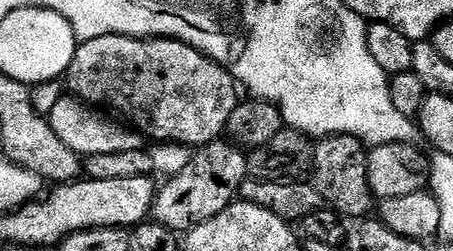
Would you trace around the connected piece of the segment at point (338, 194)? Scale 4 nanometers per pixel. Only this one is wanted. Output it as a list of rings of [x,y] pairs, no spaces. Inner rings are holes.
[[[327,136],[316,141],[313,149],[311,183],[322,201],[342,218],[356,222],[374,211],[375,197],[365,177],[367,148],[354,136]]]

